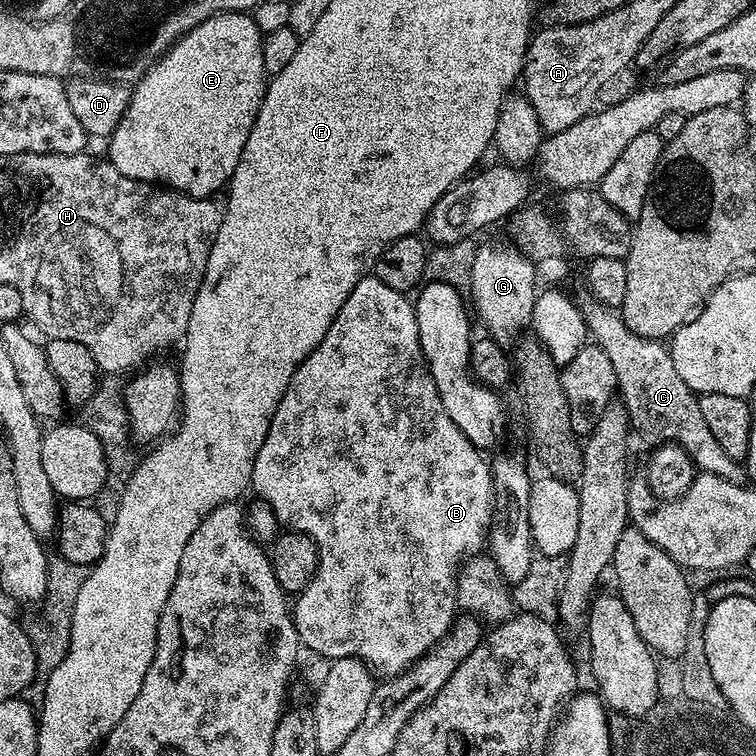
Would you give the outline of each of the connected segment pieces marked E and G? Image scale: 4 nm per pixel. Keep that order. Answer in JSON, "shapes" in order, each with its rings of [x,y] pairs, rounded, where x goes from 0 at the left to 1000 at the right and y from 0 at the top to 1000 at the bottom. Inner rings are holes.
{"shapes":[[[[291,16],[286,21],[272,24],[257,40],[251,40],[241,49],[234,58],[228,60],[228,65],[214,74],[209,83],[193,97],[187,106],[181,106],[175,116],[175,128],[169,136],[167,151],[161,151],[161,161],[149,172],[146,184],[142,187],[142,210],[167,235],[177,235],[193,243],[204,243],[226,249],[234,255],[246,259],[262,259],[266,262],[280,262],[286,253],[295,250],[306,239],[310,225],[320,209],[320,198],[325,193],[325,183],[331,183],[331,172],[339,160],[341,146],[347,140],[349,118],[352,115],[352,97],[347,82],[347,61],[349,60],[351,44],[341,40],[341,34],[333,28],[332,20],[327,16]]],[[[636,321],[631,327],[627,352],[619,365],[619,381],[630,401],[630,413],[640,427],[639,438],[668,458],[676,456],[702,430],[706,399],[712,390],[710,351],[687,328],[672,323]]]]}

